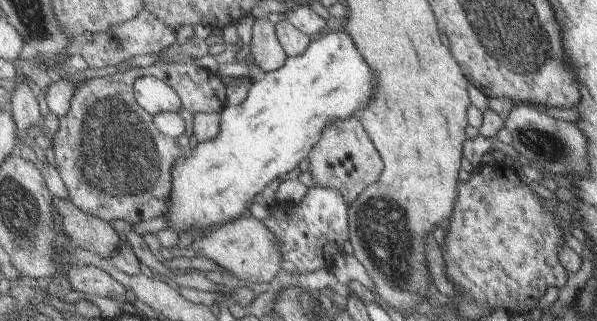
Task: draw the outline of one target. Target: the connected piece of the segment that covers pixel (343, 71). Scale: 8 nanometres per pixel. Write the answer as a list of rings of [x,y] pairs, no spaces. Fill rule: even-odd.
[[[342,30],[340,32],[331,32],[326,35],[319,36],[312,42],[310,48],[305,52],[305,55],[297,57],[288,57],[286,64],[277,71],[266,73],[264,78],[258,78],[250,87],[247,98],[237,106],[227,106],[220,114],[222,117],[222,130],[221,133],[213,138],[211,141],[199,142],[192,152],[185,158],[179,159],[172,168],[172,193],[170,194],[170,211],[164,216],[168,216],[168,228],[173,229],[179,234],[187,234],[187,232],[198,232],[193,236],[194,240],[197,238],[205,237],[209,232],[217,230],[219,226],[227,223],[233,223],[243,218],[243,212],[249,212],[249,204],[253,204],[253,200],[257,198],[257,194],[261,194],[271,182],[279,180],[283,174],[289,174],[291,170],[295,170],[301,160],[305,160],[314,149],[314,146],[320,142],[323,130],[328,126],[330,121],[334,119],[347,119],[348,117],[357,116],[357,112],[362,107],[369,103],[369,96],[371,96],[371,72],[367,68],[367,64],[363,62],[363,58],[355,52],[349,36]]]

